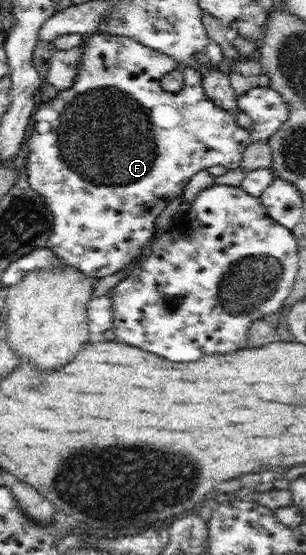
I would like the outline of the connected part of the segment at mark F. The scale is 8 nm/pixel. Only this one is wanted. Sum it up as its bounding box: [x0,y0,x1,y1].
[27,33,289,280]

